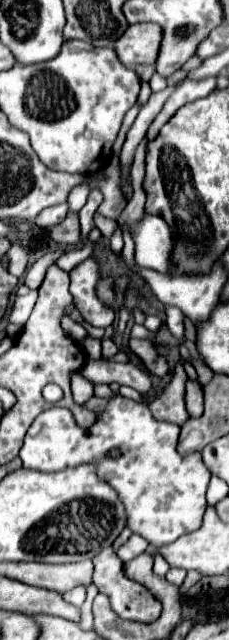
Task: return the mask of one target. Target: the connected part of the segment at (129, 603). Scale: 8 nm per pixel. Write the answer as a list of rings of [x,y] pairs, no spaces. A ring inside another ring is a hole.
[[[105,549],[103,553],[99,553],[93,559],[93,565],[95,565],[93,583],[99,587],[99,591],[103,595],[107,595],[111,599],[111,607],[113,607],[113,611],[119,617],[131,619],[131,621],[151,623],[151,621],[155,621],[161,615],[161,603],[159,603],[159,599],[149,589],[145,589],[141,583],[131,581],[129,577],[125,577],[125,573],[121,571],[121,561],[119,561],[119,557],[115,557],[113,549]]]

